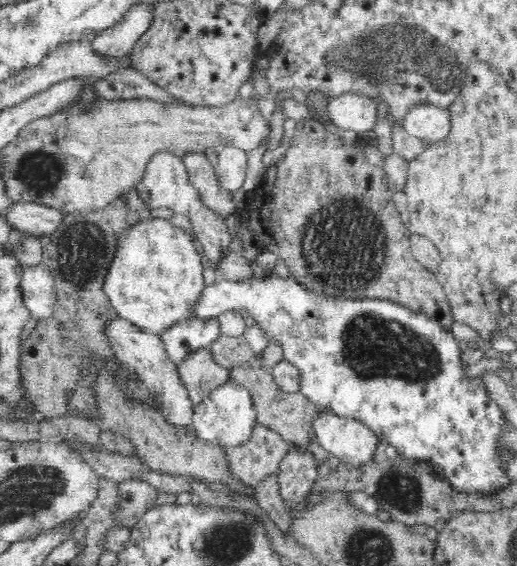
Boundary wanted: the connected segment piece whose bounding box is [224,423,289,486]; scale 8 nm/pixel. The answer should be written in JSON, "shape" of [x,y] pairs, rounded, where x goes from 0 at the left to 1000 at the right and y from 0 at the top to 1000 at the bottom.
{"shape":[[[497,747],[480,781],[433,795],[445,804],[449,832],[472,853],[495,859],[515,839],[538,837],[540,816],[557,788],[528,760]]]}

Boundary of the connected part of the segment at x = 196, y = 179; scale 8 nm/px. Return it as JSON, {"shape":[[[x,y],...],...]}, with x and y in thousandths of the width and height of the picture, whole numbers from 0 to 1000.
{"shape":[[[362,270],[352,279],[364,299],[369,327],[383,337],[387,357],[416,378],[433,383],[451,378],[456,366],[447,341],[427,332],[410,288],[397,270]]]}

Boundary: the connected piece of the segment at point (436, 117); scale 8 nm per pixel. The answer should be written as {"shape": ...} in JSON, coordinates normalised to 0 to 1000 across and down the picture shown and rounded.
{"shape":[[[824,182],[793,184],[778,198],[774,223],[797,240],[826,253],[841,253],[863,240],[870,226],[868,196],[847,186]]]}

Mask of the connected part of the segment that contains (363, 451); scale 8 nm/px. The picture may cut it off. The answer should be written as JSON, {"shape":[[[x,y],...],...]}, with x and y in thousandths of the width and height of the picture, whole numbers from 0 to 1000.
{"shape":[[[623,724],[607,742],[607,765],[623,790],[673,822],[683,836],[729,804],[735,772],[700,744]]]}

